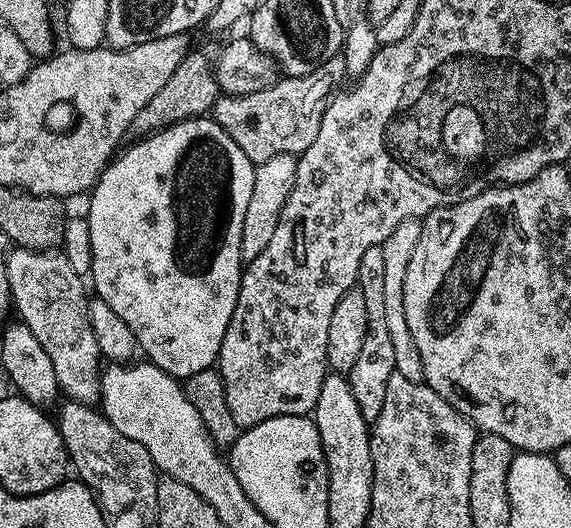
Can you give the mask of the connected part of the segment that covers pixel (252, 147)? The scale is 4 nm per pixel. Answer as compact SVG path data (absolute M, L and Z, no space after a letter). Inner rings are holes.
M335 56L304 76L279 77L260 92L219 97L214 104L212 117L216 124L220 124L220 128L224 128L224 132L228 132L228 136L232 136L232 140L236 140L236 148L240 148L240 152L244 152L250 162L257 164L281 154L297 156L306 151L312 140L316 140L322 111L335 93L334 85L345 74L345 57Z

